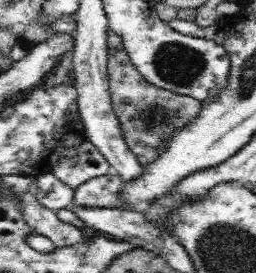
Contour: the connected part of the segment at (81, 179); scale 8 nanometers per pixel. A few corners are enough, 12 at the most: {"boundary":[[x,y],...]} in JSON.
{"boundary":[[89,140],[62,157],[51,173],[76,190],[112,171]]}

